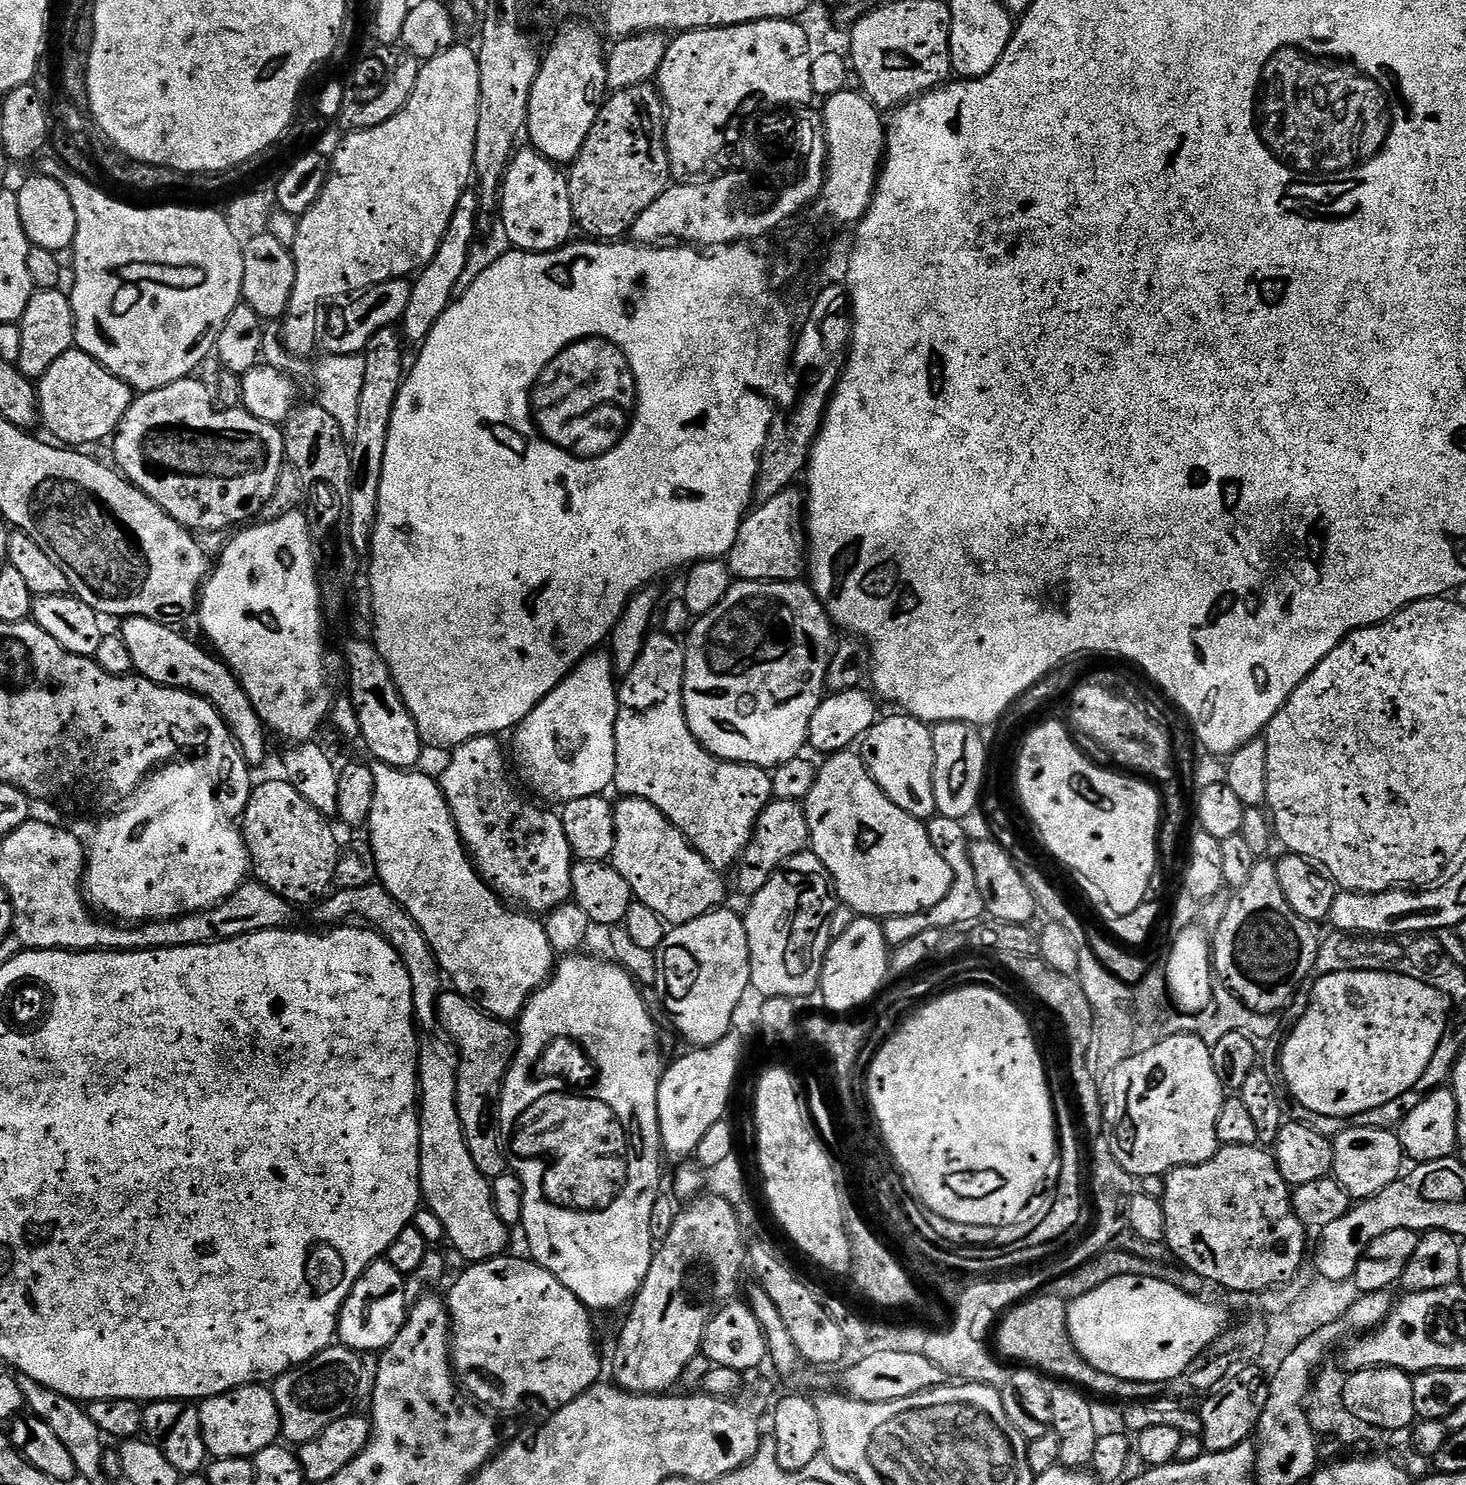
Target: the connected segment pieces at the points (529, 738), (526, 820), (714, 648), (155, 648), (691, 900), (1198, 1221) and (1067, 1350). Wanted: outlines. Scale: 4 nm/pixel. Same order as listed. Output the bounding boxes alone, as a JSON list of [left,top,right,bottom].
[[514,650,618,802],[438,735,572,914],[684,580,834,770],[122,616,269,766],[610,796,724,926],[1163,1144,1306,1294],[996,1292,1166,1402]]

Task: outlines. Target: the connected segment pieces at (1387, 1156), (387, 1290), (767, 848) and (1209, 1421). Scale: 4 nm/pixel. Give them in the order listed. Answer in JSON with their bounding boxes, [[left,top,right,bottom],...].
[[1331,1126,1406,1202],[338,1258,410,1354],[736,799,809,898],[1199,1367,1268,1452]]

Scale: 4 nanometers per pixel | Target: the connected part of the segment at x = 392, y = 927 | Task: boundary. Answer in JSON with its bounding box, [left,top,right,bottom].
[315,882,442,1029]

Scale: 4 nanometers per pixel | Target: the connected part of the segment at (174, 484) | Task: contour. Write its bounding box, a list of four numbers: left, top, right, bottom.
[114,379,286,533]

